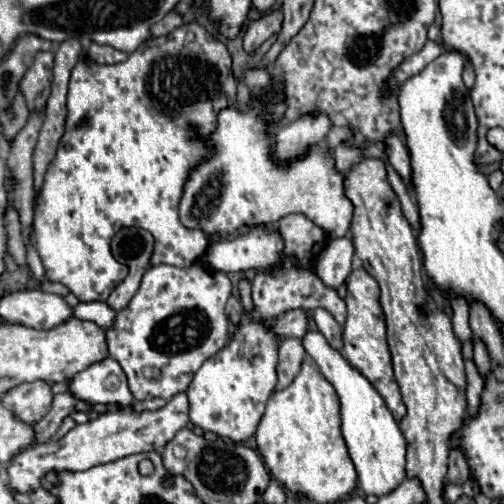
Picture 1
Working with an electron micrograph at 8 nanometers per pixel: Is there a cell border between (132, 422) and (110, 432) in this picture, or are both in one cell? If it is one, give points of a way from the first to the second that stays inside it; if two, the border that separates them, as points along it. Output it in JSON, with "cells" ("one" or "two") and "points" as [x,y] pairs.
{"cells":"one","points":[[114,421]]}

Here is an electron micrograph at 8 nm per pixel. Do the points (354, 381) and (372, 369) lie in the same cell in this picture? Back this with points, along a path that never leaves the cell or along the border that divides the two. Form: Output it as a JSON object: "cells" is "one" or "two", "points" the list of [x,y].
{"cells":"two","points":[[343,356],[348,361],[348,364],[356,367],[356,370],[362,376],[365,376],[370,381],[370,384],[374,385],[378,394],[382,396]]}

